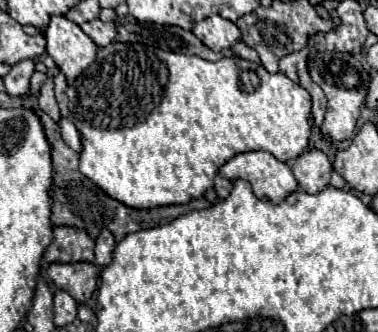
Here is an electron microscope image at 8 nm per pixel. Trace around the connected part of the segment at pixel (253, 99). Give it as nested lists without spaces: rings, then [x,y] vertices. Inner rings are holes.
[[[110,43],[98,49],[94,63],[68,87],[68,99],[70,119],[82,141],[80,173],[136,209],[178,205],[202,197],[212,189],[216,171],[238,153],[262,149],[286,163],[296,159],[310,139],[310,93],[284,73],[272,75],[260,63],[240,57],[212,63],[142,43]]]

